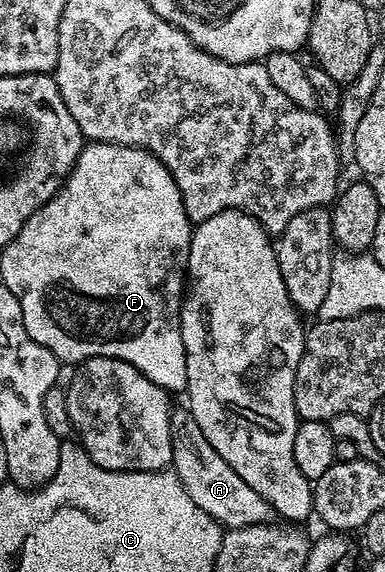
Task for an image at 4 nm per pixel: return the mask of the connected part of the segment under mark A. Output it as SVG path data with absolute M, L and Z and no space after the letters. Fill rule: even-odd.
M188 408L174 409L171 413L171 444L173 445L173 460L171 469L179 476L183 488L187 488L187 496L195 500L203 512L216 520L222 528L238 530L248 526L260 526L270 521L271 507L269 503L250 488L245 481L207 444L207 436L203 436L203 428L195 424L195 416Z

